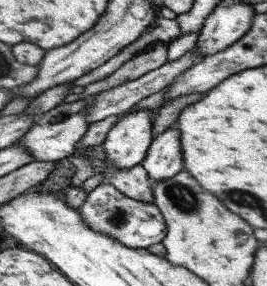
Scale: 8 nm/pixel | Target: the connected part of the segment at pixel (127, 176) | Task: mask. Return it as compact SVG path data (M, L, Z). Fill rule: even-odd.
M137 163L128 170L116 170L116 168L106 165L102 168L101 173L105 182L111 184L118 192L122 192L124 196L128 196L132 200L153 202L152 182L141 163Z

